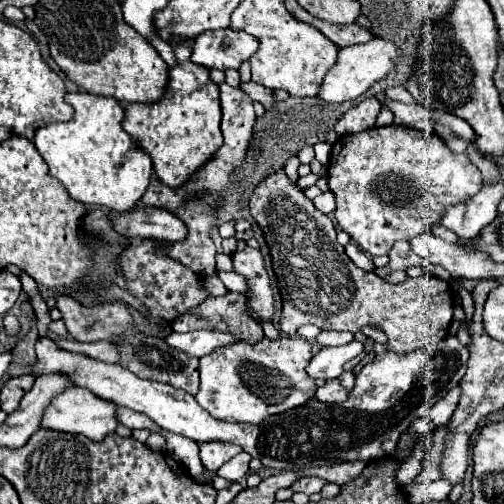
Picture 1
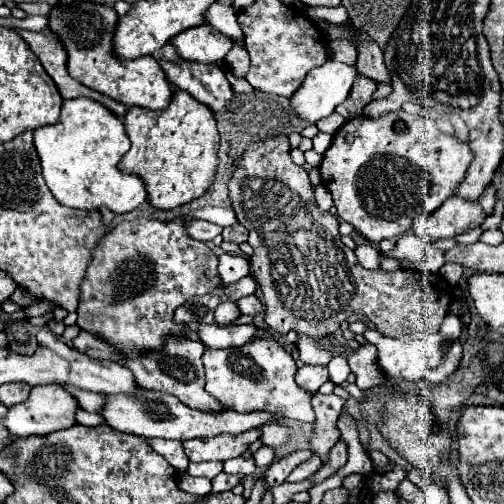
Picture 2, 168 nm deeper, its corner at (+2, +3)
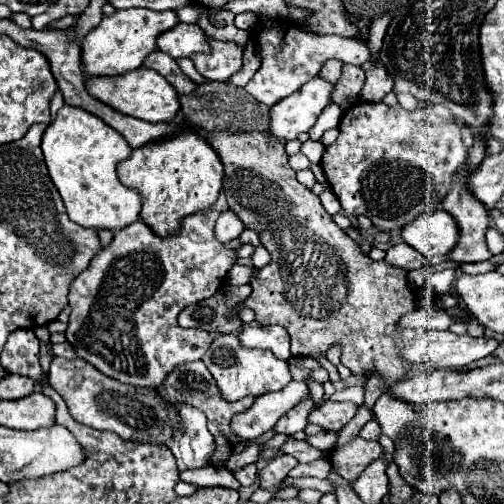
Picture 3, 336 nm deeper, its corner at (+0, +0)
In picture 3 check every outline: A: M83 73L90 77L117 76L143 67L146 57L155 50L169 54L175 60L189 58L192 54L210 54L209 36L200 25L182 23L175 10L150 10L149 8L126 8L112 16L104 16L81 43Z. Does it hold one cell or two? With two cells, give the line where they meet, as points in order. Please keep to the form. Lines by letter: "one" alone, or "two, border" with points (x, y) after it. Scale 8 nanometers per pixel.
A: two, border (181, 21), (157, 38), (157, 48)

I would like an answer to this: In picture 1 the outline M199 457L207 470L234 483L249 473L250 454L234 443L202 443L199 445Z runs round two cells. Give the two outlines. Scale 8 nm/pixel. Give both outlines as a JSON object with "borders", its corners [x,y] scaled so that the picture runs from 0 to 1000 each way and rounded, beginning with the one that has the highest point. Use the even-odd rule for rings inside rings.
{"borders":[[[[409,877],[395,883],[397,913],[405,927],[421,937],[431,937],[480,895],[480,887],[454,877]]],[[[482,895],[474,897],[454,917],[448,917],[444,925],[438,925],[427,940],[468,958],[482,944],[488,946],[492,942],[496,915],[496,901]]]]}

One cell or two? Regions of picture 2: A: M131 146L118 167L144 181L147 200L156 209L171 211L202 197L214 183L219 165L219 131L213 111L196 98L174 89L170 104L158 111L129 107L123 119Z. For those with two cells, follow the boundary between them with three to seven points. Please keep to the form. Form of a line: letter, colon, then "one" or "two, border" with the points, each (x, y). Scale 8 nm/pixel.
A: one

